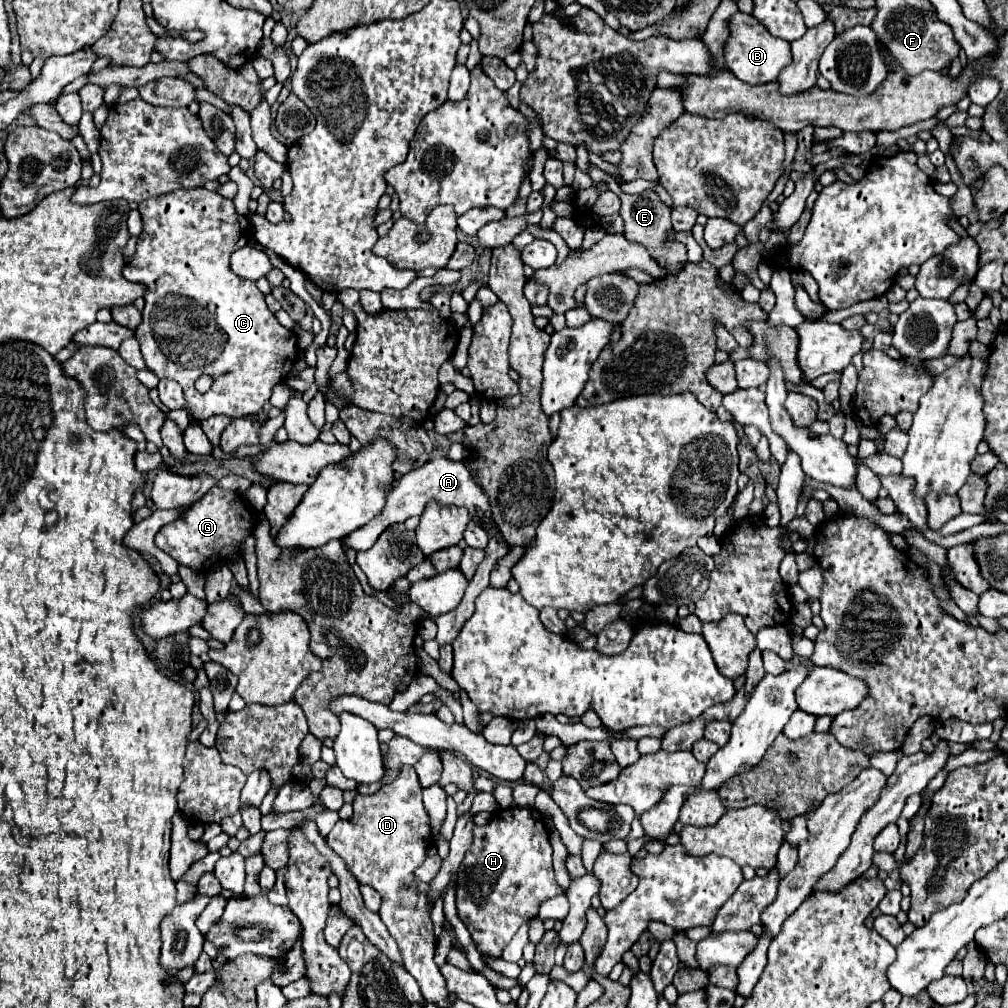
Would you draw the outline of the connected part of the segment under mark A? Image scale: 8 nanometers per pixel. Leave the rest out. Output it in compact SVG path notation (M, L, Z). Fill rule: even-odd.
M445 456L441 458L433 458L427 464L423 464L421 468L415 468L411 472L407 472L405 476L401 476L401 482L397 482L397 486L387 494L387 506L383 508L383 512L379 516L375 516L371 522L367 522L367 526L355 530L355 534L349 534L347 538L343 538L343 544L355 552L367 550L371 548L379 534L391 526L391 524L399 524L405 522L411 516L421 516L425 506L429 502L437 502L441 506L445 504L455 504L455 506L465 506L469 508L471 518L477 522L477 508L481 508L485 512L485 516L491 520L491 512L489 512L489 498L483 492L483 488L473 480L473 474L469 472L469 468L463 462L451 462Z

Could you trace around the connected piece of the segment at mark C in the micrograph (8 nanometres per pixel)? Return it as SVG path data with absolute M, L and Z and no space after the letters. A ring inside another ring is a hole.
M205 188L173 190L171 194L163 194L163 198L141 202L137 210L143 220L143 232L137 236L135 256L123 266L123 278L145 286L143 322L135 328L135 338L141 344L147 368L159 380L169 378L181 384L191 414L199 422L215 414L231 418L257 414L269 400L271 388L291 372L297 358L297 338L269 312L255 282L239 278L229 268L231 254L253 236L251 222L235 212L231 200ZM201 374L215 378L213 390L205 394L195 390L195 380Z

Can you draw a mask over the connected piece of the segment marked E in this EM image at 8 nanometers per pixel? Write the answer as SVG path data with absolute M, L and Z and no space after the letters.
M641 192L641 194L621 194L621 210L619 216L623 218L623 236L631 242L639 242L641 246L647 246L651 250L653 258L659 258L667 270L671 270L669 276L679 274L687 264L687 248L675 238L669 238L667 232L671 230L671 208L665 206L655 192Z

